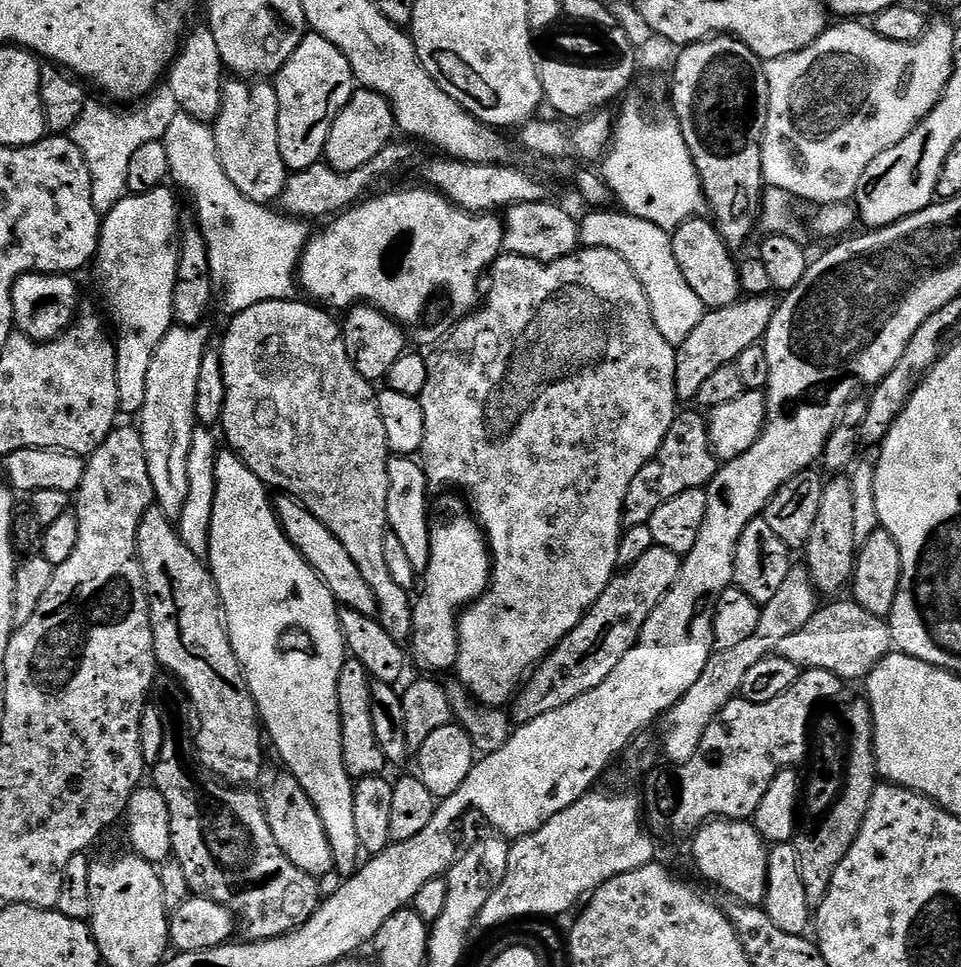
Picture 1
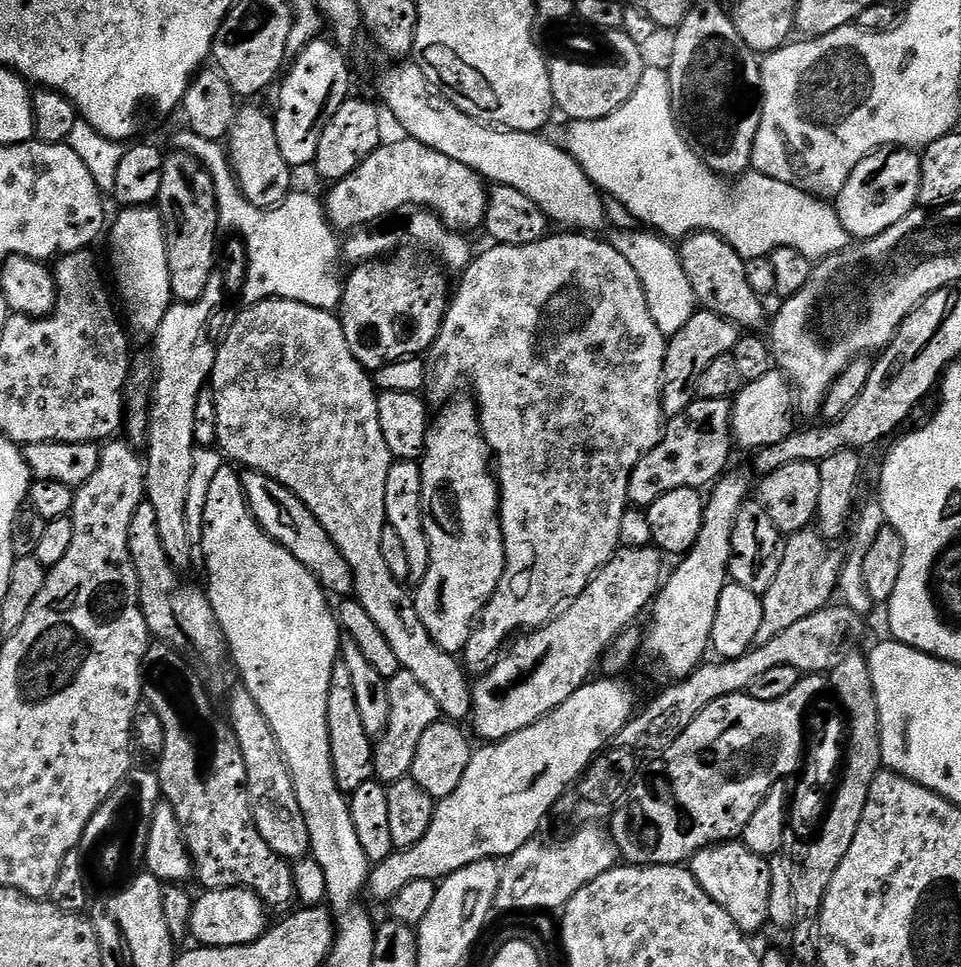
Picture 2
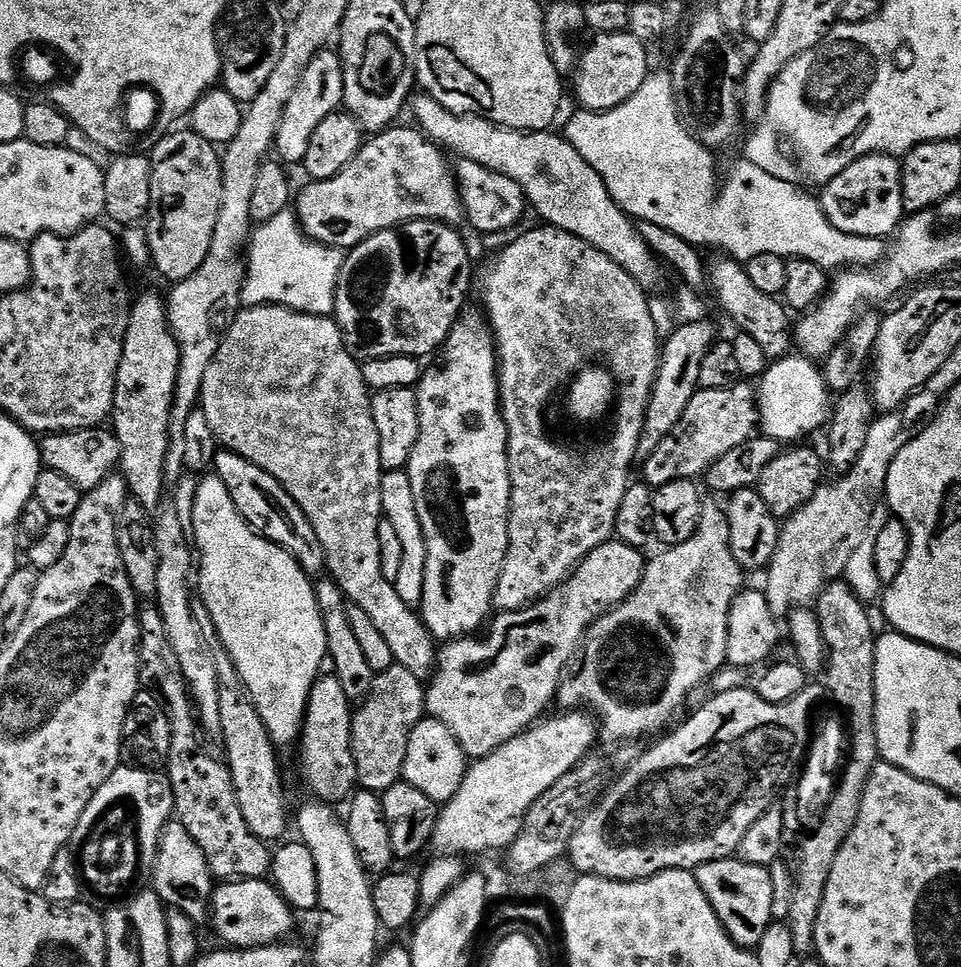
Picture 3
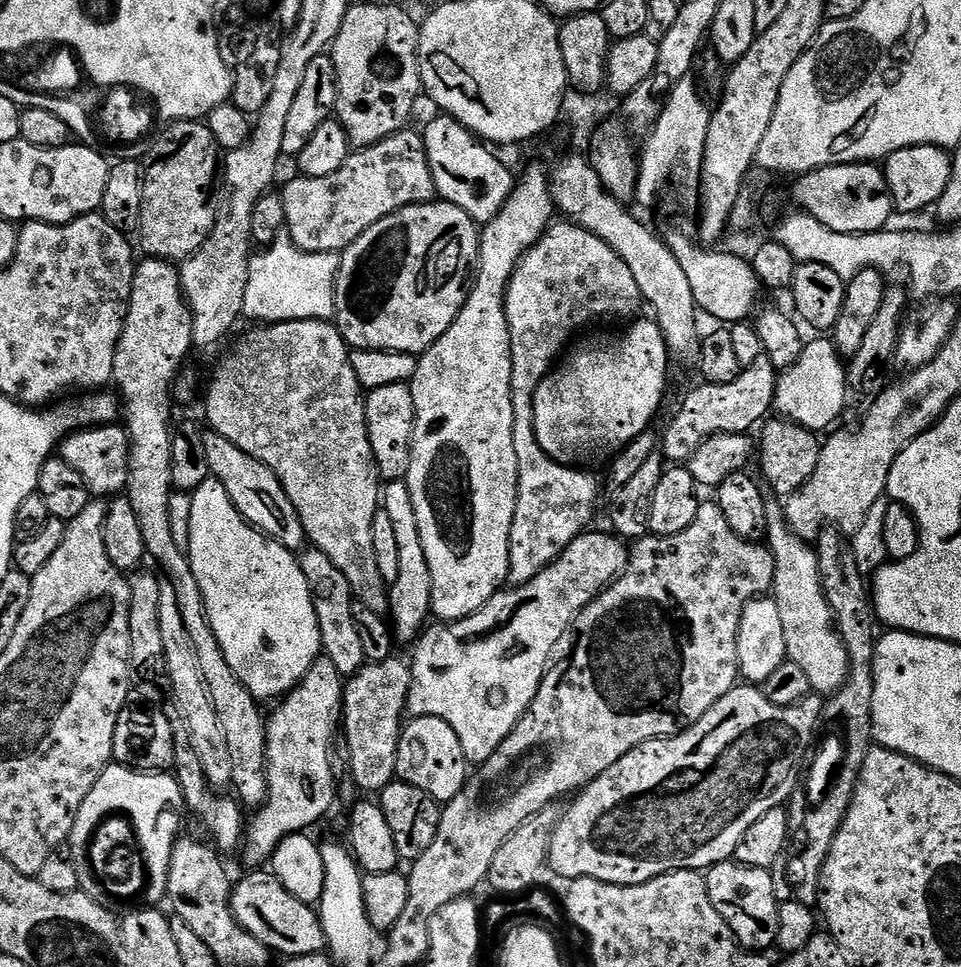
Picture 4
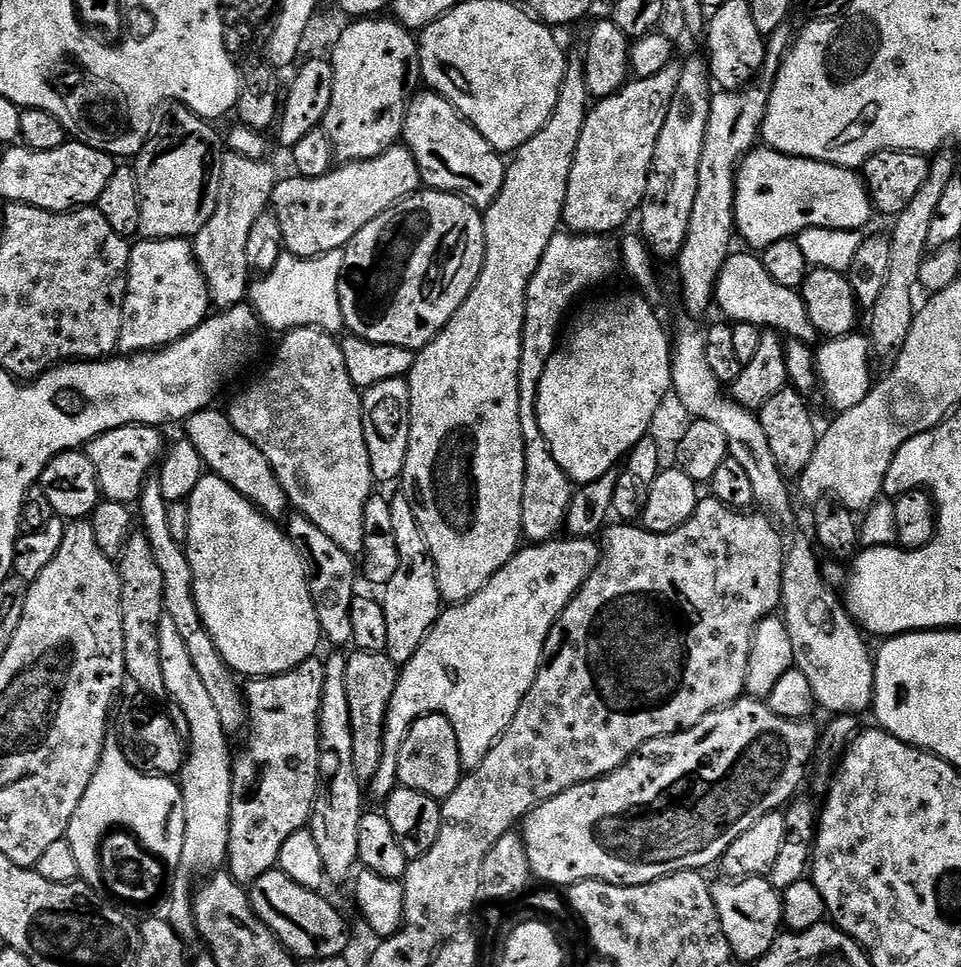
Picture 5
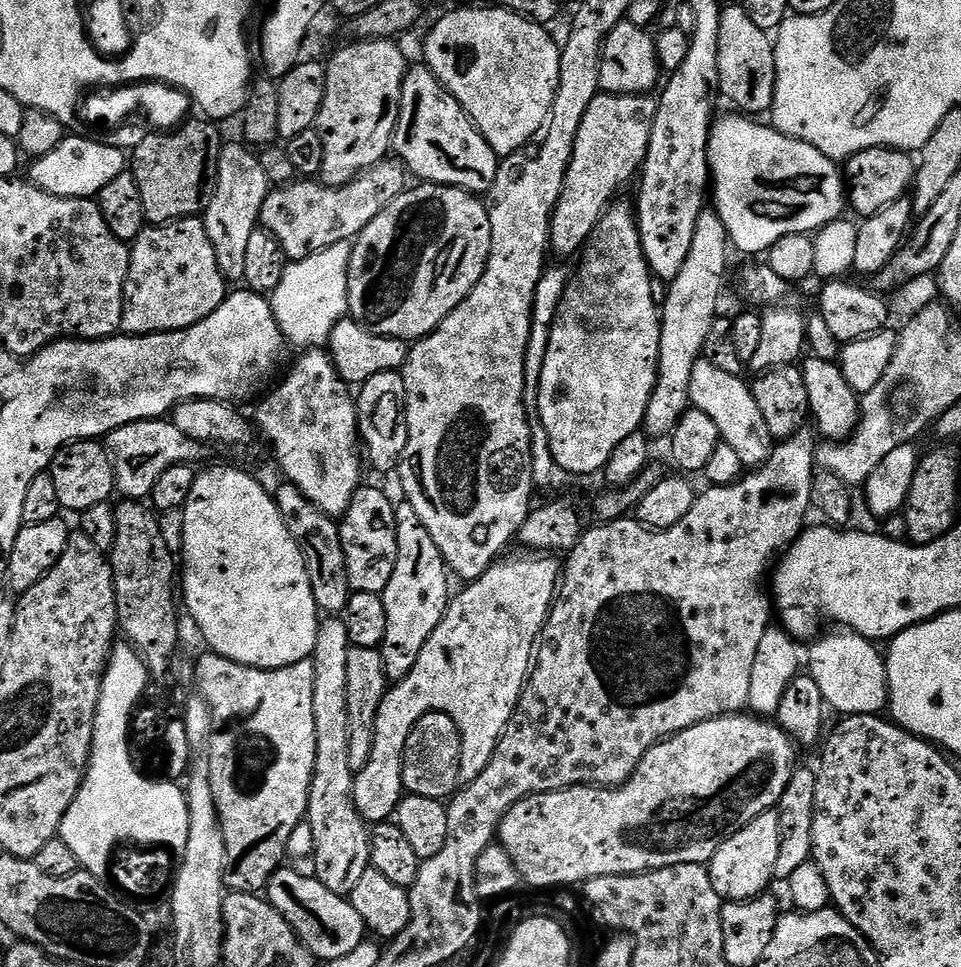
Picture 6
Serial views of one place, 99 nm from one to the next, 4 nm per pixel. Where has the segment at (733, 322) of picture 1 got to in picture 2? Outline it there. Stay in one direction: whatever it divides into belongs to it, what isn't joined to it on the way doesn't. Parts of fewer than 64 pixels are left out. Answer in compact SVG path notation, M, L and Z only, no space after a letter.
M697 310L690 322L668 340L664 363L664 385L662 386L662 410L665 417L680 416L686 406L697 399L696 383L715 359L729 355L740 340L741 329L725 317L705 310Z

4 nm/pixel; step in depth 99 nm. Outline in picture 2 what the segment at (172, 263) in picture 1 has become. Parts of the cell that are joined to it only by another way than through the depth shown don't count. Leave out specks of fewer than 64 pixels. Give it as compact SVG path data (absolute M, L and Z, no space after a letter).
M156 206L124 208L121 213L113 224L111 221L112 237L108 240L108 248L112 251L112 276L116 279L115 291L122 308L124 303L124 308L128 311L127 327L133 333L136 331L154 334L166 310L174 303L170 286L170 266L166 258L164 223L159 207Z

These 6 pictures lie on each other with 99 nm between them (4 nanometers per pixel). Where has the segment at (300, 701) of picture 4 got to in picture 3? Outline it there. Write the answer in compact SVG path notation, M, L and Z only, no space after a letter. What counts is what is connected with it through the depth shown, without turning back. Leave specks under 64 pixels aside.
M325 671L316 679L312 694L308 699L308 712L304 715L304 731L300 733L298 749L300 748L300 764L304 767L304 780L312 791L313 797L325 802L347 801L357 791L357 776L355 758L352 753L351 726L354 713L353 701L349 700L346 690L342 690L342 682L336 677L335 671Z

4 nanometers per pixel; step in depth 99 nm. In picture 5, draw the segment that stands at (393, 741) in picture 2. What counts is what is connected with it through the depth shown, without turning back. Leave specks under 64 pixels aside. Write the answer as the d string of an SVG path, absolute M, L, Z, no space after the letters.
M353 651L347 659L346 695L350 708L351 741L353 743L354 770L361 782L371 781L381 764L382 742L384 741L385 712L393 696L399 676L398 666L387 653Z

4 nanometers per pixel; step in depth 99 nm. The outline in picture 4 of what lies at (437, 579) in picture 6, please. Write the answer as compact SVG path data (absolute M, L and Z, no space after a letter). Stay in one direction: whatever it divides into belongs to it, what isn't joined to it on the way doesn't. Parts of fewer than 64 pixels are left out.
M389 480L382 488L382 511L390 514L394 535L398 542L398 578L388 590L390 624L397 641L415 641L425 631L432 611L432 583L430 566L426 562L426 550L422 550L422 538L418 534L418 518L414 514L414 502L404 480Z

